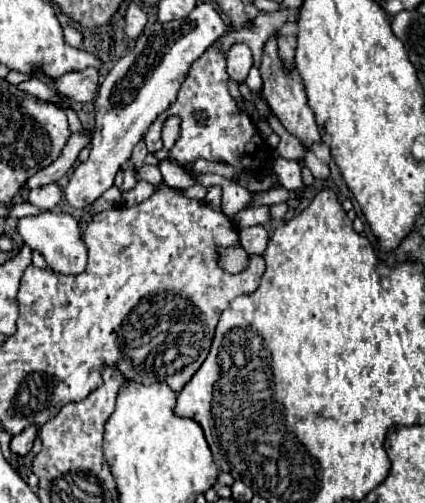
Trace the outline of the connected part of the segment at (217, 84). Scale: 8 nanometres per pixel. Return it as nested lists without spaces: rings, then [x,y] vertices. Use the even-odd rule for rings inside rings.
[[[216,45],[211,46],[205,51],[201,58],[197,58],[191,64],[191,70],[187,72],[177,100],[163,112],[159,114],[159,118],[149,126],[147,134],[145,134],[145,142],[147,142],[147,150],[155,152],[163,148],[163,140],[161,140],[161,128],[167,116],[177,114],[181,116],[181,138],[175,142],[175,146],[169,150],[169,156],[173,160],[177,160],[179,164],[193,164],[195,160],[203,158],[207,162],[221,162],[227,166],[235,168],[235,182],[241,174],[253,174],[259,172],[267,166],[269,156],[267,156],[267,144],[261,138],[257,126],[253,124],[253,120],[241,112],[241,108],[237,106],[237,102],[231,98],[229,90],[227,90],[227,76],[225,55],[217,48]],[[195,112],[205,112],[207,120],[205,120],[205,128],[199,128],[199,122],[195,120]]]

